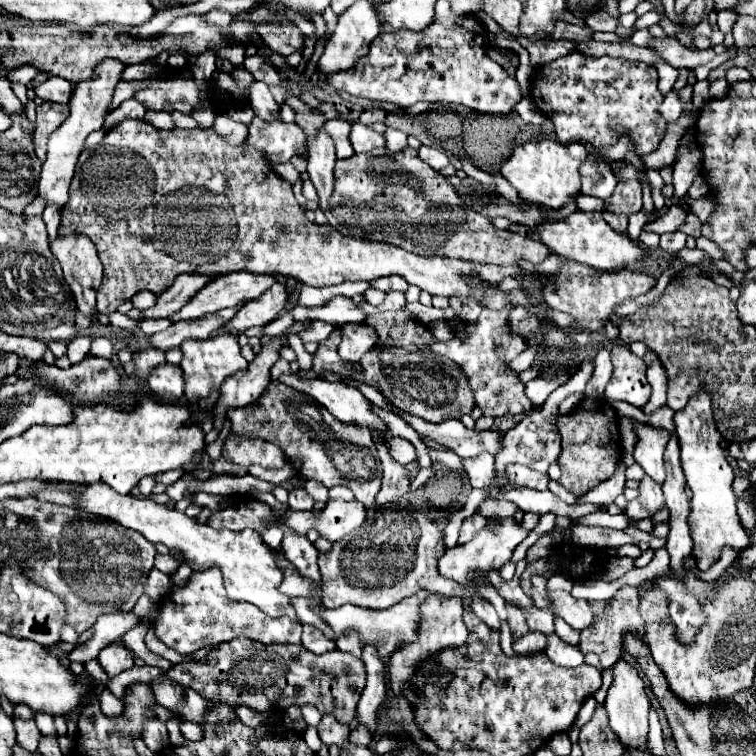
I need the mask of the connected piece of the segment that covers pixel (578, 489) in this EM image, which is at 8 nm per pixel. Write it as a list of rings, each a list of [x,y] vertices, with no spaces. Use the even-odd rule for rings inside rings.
[[[583,399],[575,407],[575,411],[571,411],[569,417],[561,417],[559,433],[561,433],[561,447],[563,447],[559,455],[559,467],[561,467],[559,483],[567,491],[571,491],[575,497],[581,497],[613,475],[621,457],[617,445],[619,431],[617,431],[615,411],[605,399],[597,399],[597,401]]]

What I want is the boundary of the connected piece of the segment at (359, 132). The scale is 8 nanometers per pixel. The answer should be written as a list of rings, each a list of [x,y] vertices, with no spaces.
[[[355,123],[351,131],[351,143],[355,153],[367,153],[375,147],[385,147],[385,137],[381,133],[375,133],[371,127]]]

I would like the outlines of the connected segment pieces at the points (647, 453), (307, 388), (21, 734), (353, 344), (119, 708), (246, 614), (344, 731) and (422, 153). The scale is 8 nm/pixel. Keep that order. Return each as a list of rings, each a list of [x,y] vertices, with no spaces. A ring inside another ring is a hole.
[[[633,423],[633,431],[637,435],[633,457],[645,469],[645,473],[657,483],[665,481],[663,467],[663,451],[669,441],[669,433],[665,429],[655,429],[643,423]]]
[[[285,373],[279,377],[279,381],[311,395],[337,419],[359,427],[369,427],[371,431],[379,431],[379,435],[385,435],[385,439],[389,437],[387,425],[371,413],[369,401],[355,387],[345,383],[329,383],[323,379],[303,379],[297,373]]]
[[[15,719],[17,743],[27,751],[37,751],[37,743],[41,739],[41,731],[35,725],[35,719]]]
[[[347,323],[341,333],[339,357],[345,361],[359,361],[377,343],[377,331],[369,325]]]
[[[107,687],[103,688],[99,697],[99,703],[101,711],[109,717],[119,716],[125,711],[125,701],[117,699]]]
[[[209,569],[209,571],[197,571],[189,577],[189,581],[177,589],[171,589],[163,601],[161,601],[161,613],[157,615],[155,619],[155,635],[171,649],[175,649],[177,653],[181,655],[189,655],[201,647],[209,647],[209,645],[217,645],[217,643],[223,643],[223,641],[229,641],[229,639],[235,639],[237,635],[245,635],[253,641],[259,641],[259,643],[301,643],[301,623],[295,621],[295,627],[293,627],[293,621],[291,619],[269,619],[269,615],[265,615],[263,611],[257,611],[251,603],[235,603],[235,601],[229,601],[227,595],[225,595],[225,589],[223,589],[223,583],[221,583],[221,571],[217,569]],[[251,613],[257,613],[257,617],[251,617]]]
[[[323,715],[317,731],[325,745],[341,747],[341,743],[345,743],[349,739],[349,725],[339,723],[337,719],[333,719],[333,715]]]
[[[421,147],[419,149],[419,157],[433,169],[443,169],[449,165],[449,157],[445,151],[439,151],[439,149],[433,149],[433,147]]]

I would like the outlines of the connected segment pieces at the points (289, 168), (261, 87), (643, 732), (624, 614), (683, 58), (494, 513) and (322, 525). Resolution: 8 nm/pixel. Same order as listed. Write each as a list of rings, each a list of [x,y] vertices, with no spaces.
[[[291,162],[273,165],[272,169],[278,176],[285,179],[285,181],[289,181],[291,184],[294,184],[300,176]]]
[[[255,81],[253,87],[251,87],[251,93],[249,93],[249,99],[251,99],[249,107],[253,109],[253,113],[255,113],[259,119],[263,119],[263,121],[267,121],[267,123],[271,123],[271,121],[281,121],[281,119],[279,119],[279,109],[281,109],[281,105],[273,99],[273,95],[271,95],[271,91],[269,91],[269,87],[267,87],[265,83]]]
[[[619,659],[613,667],[613,683],[607,691],[607,699],[605,699],[605,709],[609,713],[609,723],[613,727],[613,731],[617,733],[617,737],[621,739],[623,745],[627,747],[635,747],[635,749],[643,749],[647,743],[647,713],[649,713],[649,697],[645,693],[645,683],[639,677],[637,669],[631,667],[627,661]]]
[[[625,585],[625,587],[621,587],[621,589],[617,591],[617,595],[615,595],[611,601],[607,601],[607,605],[605,605],[605,609],[603,609],[603,615],[597,615],[597,617],[595,617],[593,629],[581,633],[579,649],[581,649],[583,653],[589,653],[589,651],[591,651],[591,653],[597,653],[599,659],[601,659],[602,668],[607,669],[612,667],[613,663],[621,657],[621,645],[623,645],[623,643],[621,643],[621,635],[623,635],[625,631],[633,631],[633,633],[639,633],[639,635],[641,635],[643,629],[645,629],[645,623],[643,623],[643,619],[641,619],[641,615],[639,615],[639,593],[637,593],[637,587]]]
[[[651,37],[649,51],[653,51],[661,61],[665,61],[667,65],[675,67],[675,69],[695,69],[701,63],[707,63],[709,59],[715,57],[713,51],[699,51],[699,53],[691,53],[689,49],[681,47],[679,41],[675,37]]]
[[[485,499],[479,505],[479,515],[483,517],[509,517],[517,513],[517,505],[513,505],[511,501],[497,501],[497,499]]]
[[[329,501],[325,511],[287,511],[285,515],[277,515],[287,527],[297,531],[299,535],[307,535],[309,529],[317,529],[325,539],[337,541],[359,529],[367,517],[367,507],[353,501]]]

